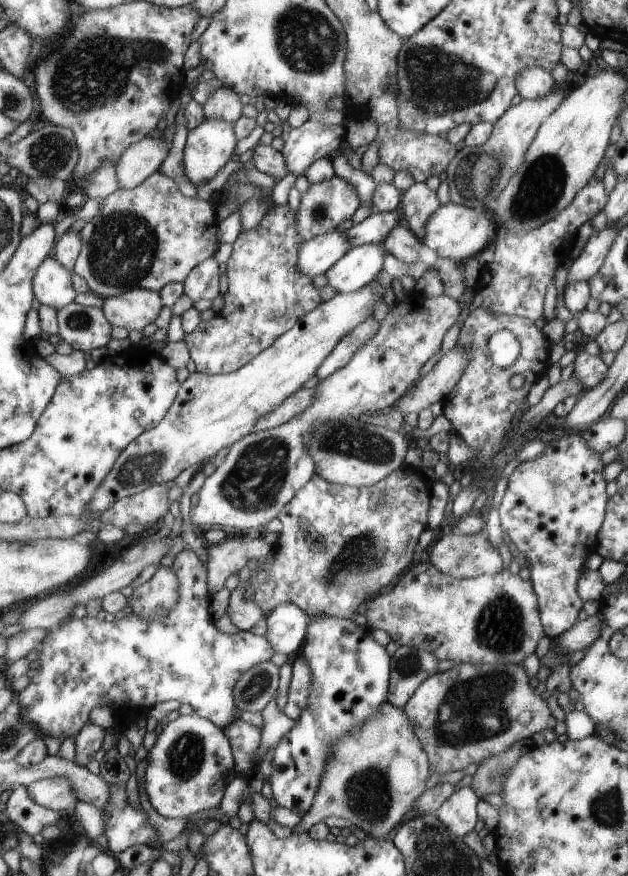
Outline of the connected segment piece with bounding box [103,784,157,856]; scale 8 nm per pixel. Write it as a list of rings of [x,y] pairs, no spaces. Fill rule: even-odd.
[[[108,784],[108,791],[108,806],[103,812],[109,816],[105,822],[109,852],[116,856],[128,846],[148,844],[151,838],[157,837],[156,830],[149,824],[147,816],[143,816],[144,812],[138,812],[127,803],[124,786]]]

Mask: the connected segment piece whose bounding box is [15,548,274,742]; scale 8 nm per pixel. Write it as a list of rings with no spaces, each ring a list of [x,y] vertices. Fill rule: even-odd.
[[[182,549],[180,552],[174,555],[174,560],[170,566],[174,573],[176,574],[178,580],[178,599],[173,605],[170,611],[166,611],[163,617],[159,617],[156,621],[152,623],[141,624],[138,618],[134,616],[131,612],[121,619],[113,619],[111,622],[101,621],[98,622],[95,617],[82,617],[75,618],[71,616],[63,621],[59,626],[49,629],[46,637],[44,638],[41,646],[37,649],[39,652],[38,658],[35,660],[35,665],[37,667],[36,676],[30,679],[29,684],[21,690],[21,692],[15,693],[16,699],[18,700],[20,710],[19,716],[29,724],[35,725],[42,736],[53,736],[57,738],[60,742],[63,741],[68,736],[75,736],[78,730],[88,721],[88,713],[95,705],[105,705],[108,706],[113,716],[125,716],[129,718],[129,722],[133,720],[133,712],[139,712],[143,706],[155,706],[158,702],[163,702],[165,700],[175,699],[180,703],[190,704],[192,708],[192,713],[199,715],[200,717],[206,718],[222,729],[227,726],[230,722],[235,719],[239,719],[240,710],[235,708],[233,702],[232,688],[237,680],[237,677],[244,671],[247,670],[251,665],[257,664],[261,661],[269,660],[274,652],[271,648],[267,639],[263,636],[252,635],[248,631],[238,631],[237,633],[227,634],[219,632],[214,626],[211,625],[211,618],[209,618],[209,603],[211,595],[206,587],[206,568],[205,565],[199,561],[199,558],[190,549]]]

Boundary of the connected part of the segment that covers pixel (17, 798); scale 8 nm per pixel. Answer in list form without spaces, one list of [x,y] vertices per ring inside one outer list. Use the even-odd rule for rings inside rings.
[[[24,786],[13,787],[3,813],[29,836],[37,834],[44,826],[56,824],[59,818],[54,810],[35,804]]]

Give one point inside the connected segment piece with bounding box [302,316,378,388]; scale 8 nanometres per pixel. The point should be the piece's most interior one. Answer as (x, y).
(349, 343)

